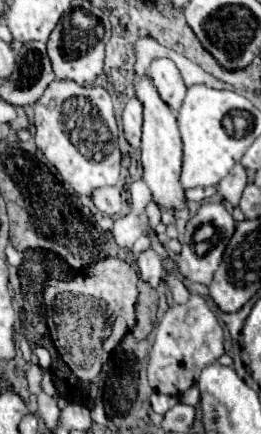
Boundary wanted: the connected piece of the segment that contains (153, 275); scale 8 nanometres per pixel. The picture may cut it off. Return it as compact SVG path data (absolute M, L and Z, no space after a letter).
M152 247L138 255L138 267L140 267L140 275L146 283L150 283L152 287L160 285L160 281L162 281L162 263L160 263L158 253Z

